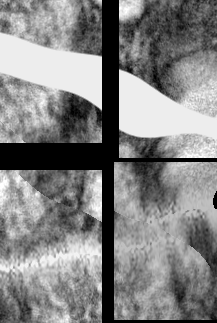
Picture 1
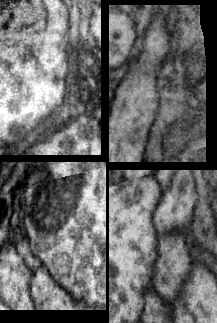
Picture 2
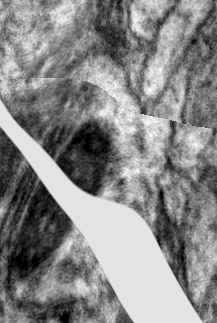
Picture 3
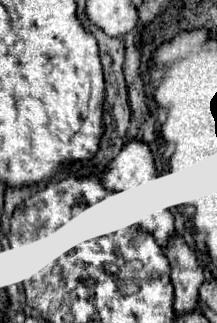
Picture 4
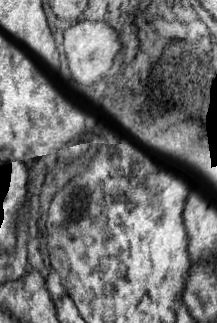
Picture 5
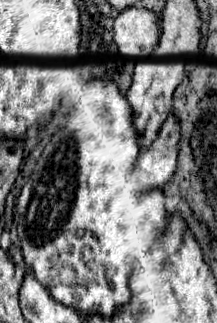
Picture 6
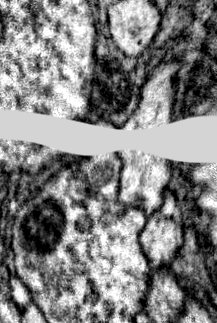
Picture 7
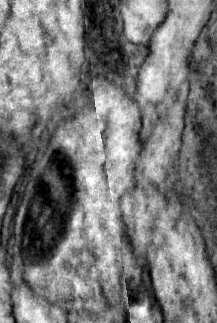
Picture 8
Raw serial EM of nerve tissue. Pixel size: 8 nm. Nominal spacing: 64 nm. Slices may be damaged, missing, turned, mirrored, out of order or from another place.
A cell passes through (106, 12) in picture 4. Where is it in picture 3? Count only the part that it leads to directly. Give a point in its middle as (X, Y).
(150, 7)

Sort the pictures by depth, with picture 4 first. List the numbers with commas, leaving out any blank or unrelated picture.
4, 1, 5, 7, 2, 6, 8, 3

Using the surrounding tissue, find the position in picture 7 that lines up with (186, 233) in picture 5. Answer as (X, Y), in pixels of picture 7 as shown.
(149, 265)

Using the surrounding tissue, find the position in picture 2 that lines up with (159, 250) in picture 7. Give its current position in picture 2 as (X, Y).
(174, 238)

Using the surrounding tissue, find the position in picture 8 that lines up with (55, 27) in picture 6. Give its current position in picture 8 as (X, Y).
(63, 30)

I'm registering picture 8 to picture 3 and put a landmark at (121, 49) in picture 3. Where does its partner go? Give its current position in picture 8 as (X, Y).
(116, 57)

